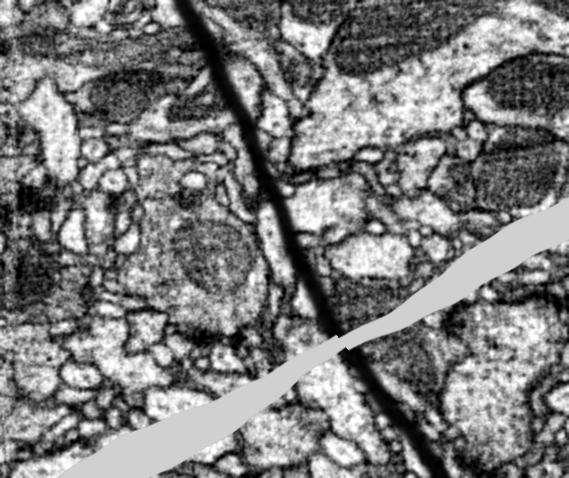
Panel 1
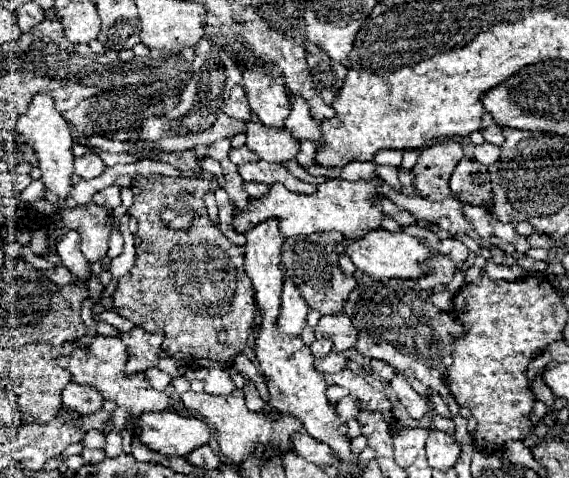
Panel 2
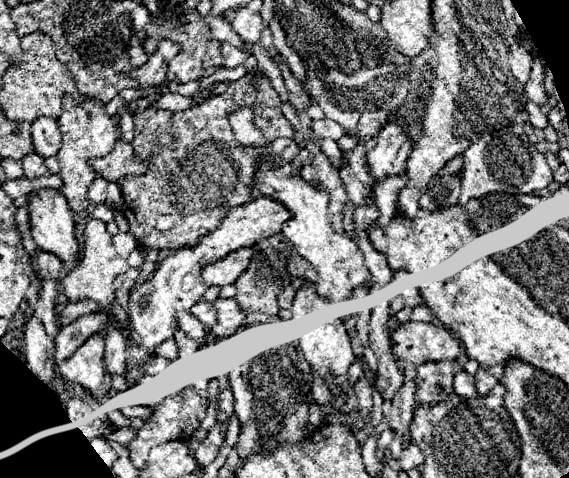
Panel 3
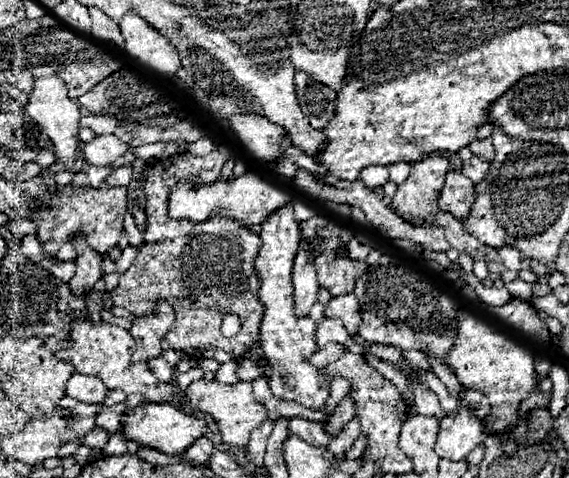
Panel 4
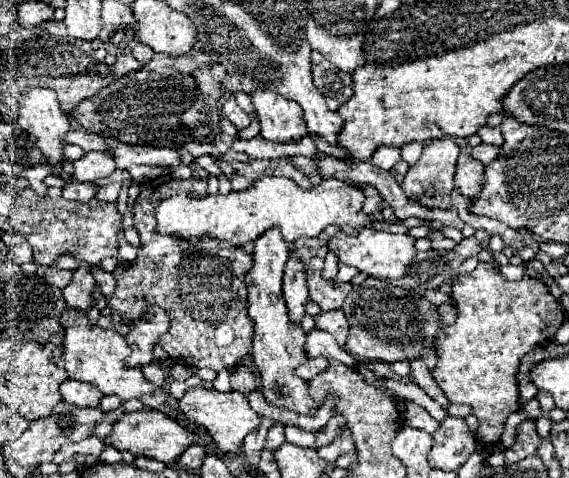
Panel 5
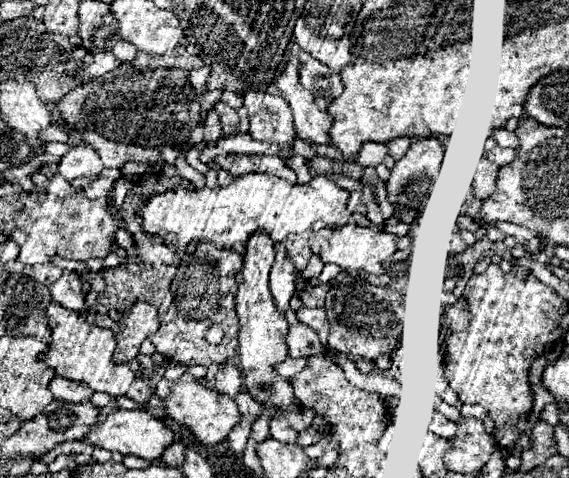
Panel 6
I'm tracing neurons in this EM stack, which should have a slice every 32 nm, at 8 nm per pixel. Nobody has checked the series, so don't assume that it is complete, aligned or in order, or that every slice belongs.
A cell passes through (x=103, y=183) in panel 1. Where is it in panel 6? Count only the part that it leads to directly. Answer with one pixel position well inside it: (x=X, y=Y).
(x=97, y=190)

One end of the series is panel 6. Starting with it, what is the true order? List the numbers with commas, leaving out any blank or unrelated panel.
6, 5, 4, 3, 2, 1

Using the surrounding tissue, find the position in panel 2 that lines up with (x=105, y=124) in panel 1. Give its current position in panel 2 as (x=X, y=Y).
(x=98, y=142)

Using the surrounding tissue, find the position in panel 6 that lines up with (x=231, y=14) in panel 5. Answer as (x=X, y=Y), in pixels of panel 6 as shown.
(x=220, y=12)

